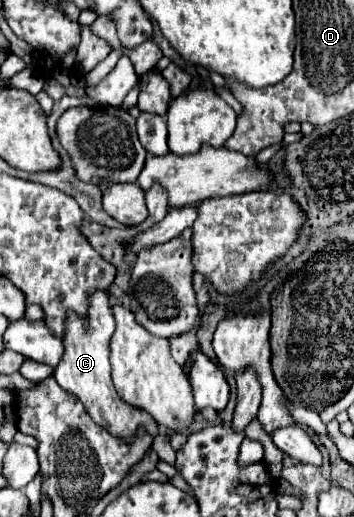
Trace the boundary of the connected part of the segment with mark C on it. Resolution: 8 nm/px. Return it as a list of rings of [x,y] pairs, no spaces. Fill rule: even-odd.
[[[98,290],[98,294],[94,294],[94,298],[90,298],[90,314],[86,320],[74,318],[74,314],[70,314],[70,318],[68,318],[66,338],[62,340],[66,352],[54,370],[54,378],[66,392],[74,394],[86,406],[86,412],[90,414],[90,418],[98,426],[108,430],[114,438],[130,444],[136,440],[140,428],[146,430],[152,438],[156,438],[158,424],[154,422],[154,418],[150,418],[150,414],[142,414],[140,410],[134,410],[134,406],[126,406],[126,402],[122,402],[114,390],[112,376],[110,376],[112,374],[110,338],[114,331],[115,320],[108,294],[104,290]],[[84,324],[88,324],[88,330],[84,328]]]

